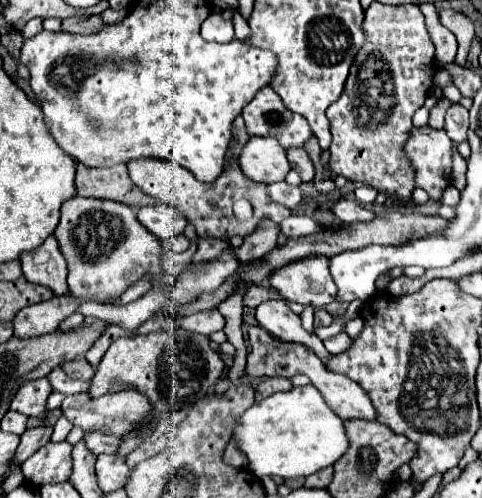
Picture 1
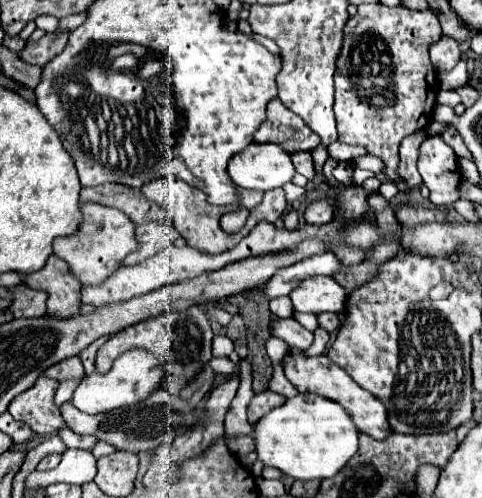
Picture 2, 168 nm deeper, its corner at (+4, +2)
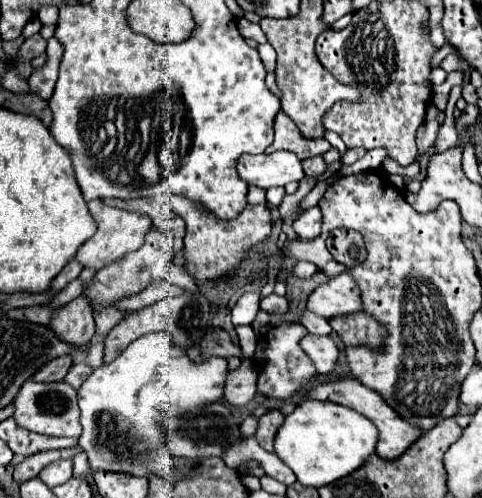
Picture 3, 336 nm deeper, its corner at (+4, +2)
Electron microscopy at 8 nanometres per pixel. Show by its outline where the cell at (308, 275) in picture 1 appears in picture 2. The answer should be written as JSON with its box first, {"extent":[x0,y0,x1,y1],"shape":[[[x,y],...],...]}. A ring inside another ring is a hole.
{"extent":[291,277,347,313],"shape":[[[309,277],[291,291],[295,311],[303,313],[341,313],[345,309],[347,291],[331,277]]]}

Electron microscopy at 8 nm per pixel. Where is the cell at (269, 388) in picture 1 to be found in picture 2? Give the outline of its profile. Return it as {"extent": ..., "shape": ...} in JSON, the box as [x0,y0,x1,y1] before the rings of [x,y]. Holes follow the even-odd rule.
{"extent":[249,391,287,423],"shape":[[[261,391],[253,397],[251,405],[249,405],[249,423],[257,423],[257,419],[261,419],[261,415],[267,415],[273,407],[281,407],[287,399],[283,395],[277,395],[273,391]]]}

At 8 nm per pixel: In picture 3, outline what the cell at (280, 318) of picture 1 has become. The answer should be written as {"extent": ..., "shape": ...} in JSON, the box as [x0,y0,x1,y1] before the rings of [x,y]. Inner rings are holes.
{"extent":[301,335,337,375],"shape":[[[305,335],[301,339],[301,349],[309,355],[309,359],[315,363],[317,373],[325,375],[333,371],[333,365],[337,363],[337,347],[331,337],[317,337],[317,335]]]}

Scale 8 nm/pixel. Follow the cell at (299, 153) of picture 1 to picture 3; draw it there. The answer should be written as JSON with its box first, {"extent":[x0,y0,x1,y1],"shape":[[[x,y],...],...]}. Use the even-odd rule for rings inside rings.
{"extent":[301,157,327,177],"shape":[[[309,157],[309,159],[303,159],[301,163],[303,163],[303,171],[307,177],[319,177],[327,169],[323,157]]]}

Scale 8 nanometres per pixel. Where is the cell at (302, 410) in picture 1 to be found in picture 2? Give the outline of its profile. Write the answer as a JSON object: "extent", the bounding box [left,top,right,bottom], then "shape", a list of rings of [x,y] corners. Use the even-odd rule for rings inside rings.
{"extent":[253,393,359,481],"shape":[[[299,393],[297,397],[287,399],[283,407],[269,411],[269,415],[253,427],[253,435],[263,465],[277,467],[283,475],[299,481],[321,481],[337,475],[359,447],[359,429],[351,415],[335,401],[311,393]]]}

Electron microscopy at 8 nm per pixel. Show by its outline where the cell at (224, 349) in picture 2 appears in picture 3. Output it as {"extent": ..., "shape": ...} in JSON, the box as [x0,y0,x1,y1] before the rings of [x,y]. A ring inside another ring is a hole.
{"extent":[77,333,225,477],"shape":[[[149,333],[135,339],[113,363],[95,369],[77,391],[83,425],[79,445],[89,455],[91,467],[143,477],[149,473],[169,475],[175,461],[163,445],[163,419],[219,401],[225,373],[225,357],[193,363],[167,333]]]}

